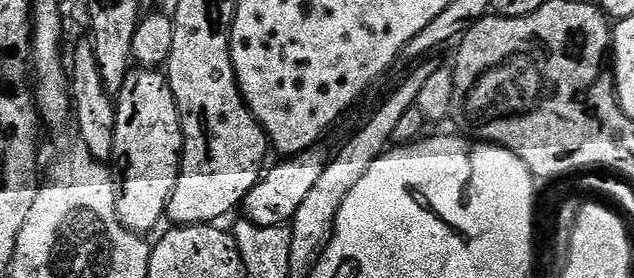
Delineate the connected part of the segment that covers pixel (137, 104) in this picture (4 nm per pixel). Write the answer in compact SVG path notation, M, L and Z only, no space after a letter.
M154 68L131 69L116 96L114 115L113 157L122 165L118 218L128 230L147 232L167 217L170 197L182 172L182 120L167 75Z

